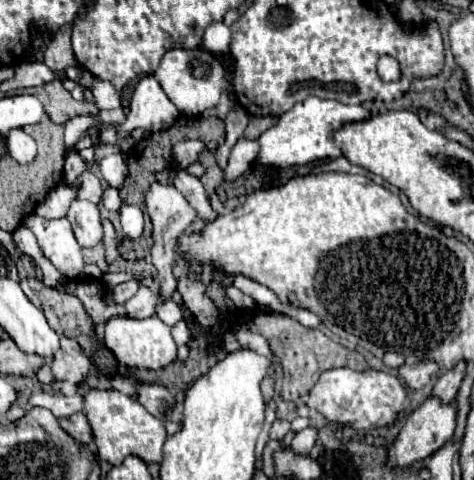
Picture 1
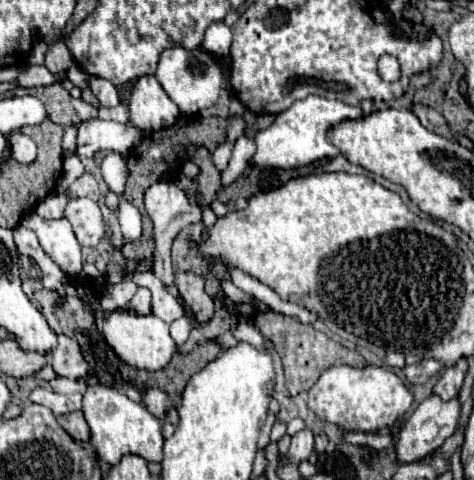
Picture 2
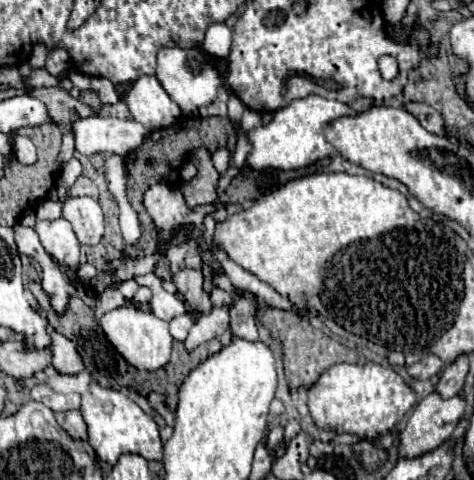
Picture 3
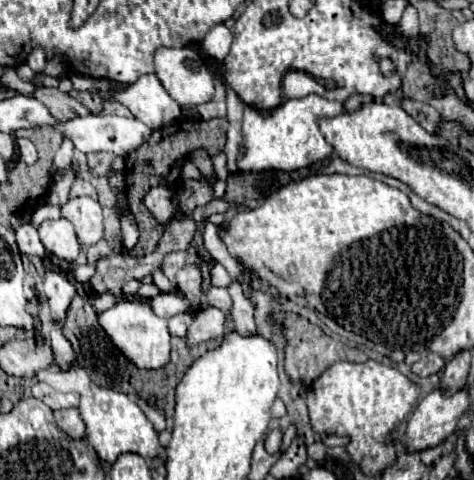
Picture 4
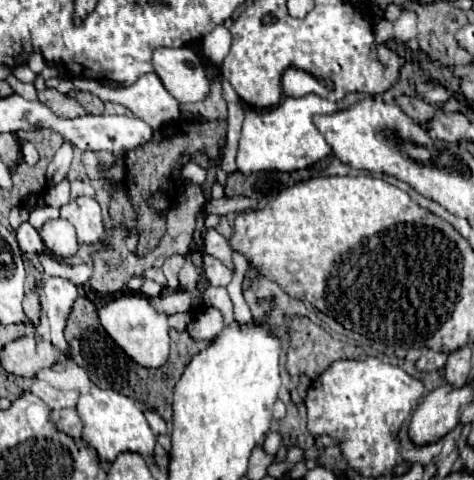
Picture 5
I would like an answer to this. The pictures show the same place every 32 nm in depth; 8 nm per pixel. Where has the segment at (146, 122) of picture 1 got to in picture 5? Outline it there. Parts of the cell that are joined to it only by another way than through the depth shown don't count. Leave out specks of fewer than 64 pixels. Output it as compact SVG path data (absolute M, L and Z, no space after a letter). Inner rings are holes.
M152 72L152 74L144 74L140 76L132 86L128 88L113 88L107 85L99 83L98 80L93 80L89 78L73 78L72 82L74 87L79 91L87 91L92 94L99 96L104 102L118 102L122 106L126 106L136 118L144 120L148 126L152 126L154 130L158 130L160 126L164 124L170 124L170 122L176 122L180 118L180 106L178 102L168 94L168 90L162 86L160 78Z

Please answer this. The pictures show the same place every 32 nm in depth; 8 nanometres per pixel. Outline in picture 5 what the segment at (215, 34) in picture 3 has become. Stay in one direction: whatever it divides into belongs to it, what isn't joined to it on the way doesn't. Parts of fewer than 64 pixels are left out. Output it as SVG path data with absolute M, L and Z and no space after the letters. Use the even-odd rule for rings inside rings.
M220 24L220 26L216 26L210 34L204 36L204 40L202 40L202 52L204 52L214 64L220 66L222 60L226 58L228 50L230 50L230 42L232 42L230 38L232 38L230 30Z

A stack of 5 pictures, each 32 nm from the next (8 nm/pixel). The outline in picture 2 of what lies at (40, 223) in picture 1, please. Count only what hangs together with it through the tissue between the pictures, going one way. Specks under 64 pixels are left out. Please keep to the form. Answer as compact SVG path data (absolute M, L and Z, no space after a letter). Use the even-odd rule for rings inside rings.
M28 214L22 220L22 226L36 232L42 250L58 264L66 276L80 276L82 272L82 254L80 244L72 232L72 226L66 218L44 220L36 214Z

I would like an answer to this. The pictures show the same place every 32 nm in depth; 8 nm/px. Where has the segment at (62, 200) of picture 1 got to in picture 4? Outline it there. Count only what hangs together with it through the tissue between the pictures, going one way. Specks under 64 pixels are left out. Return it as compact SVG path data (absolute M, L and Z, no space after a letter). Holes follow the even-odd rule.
M50 202L40 204L40 206L34 210L34 214L32 214L34 226L38 226L38 224L44 222L44 220L54 220L54 218L60 218L60 206L54 206L54 204L50 204Z

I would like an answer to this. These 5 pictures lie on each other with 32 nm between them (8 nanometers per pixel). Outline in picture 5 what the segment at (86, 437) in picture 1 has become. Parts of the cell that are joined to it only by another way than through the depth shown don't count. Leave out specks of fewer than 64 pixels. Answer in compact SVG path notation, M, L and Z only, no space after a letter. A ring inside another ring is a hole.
M74 408L52 410L52 420L64 434L72 438L82 438L82 420Z

